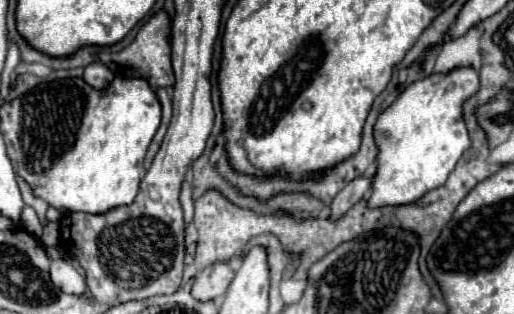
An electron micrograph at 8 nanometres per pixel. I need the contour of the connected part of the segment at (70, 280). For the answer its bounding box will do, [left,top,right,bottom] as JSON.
[50,259,86,295]

